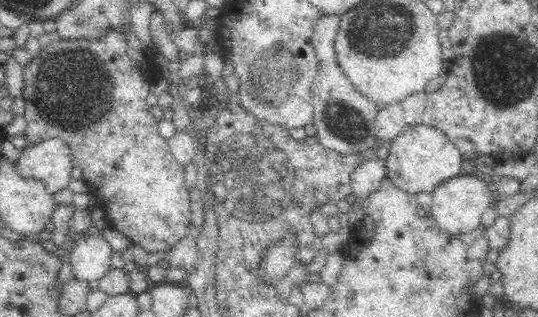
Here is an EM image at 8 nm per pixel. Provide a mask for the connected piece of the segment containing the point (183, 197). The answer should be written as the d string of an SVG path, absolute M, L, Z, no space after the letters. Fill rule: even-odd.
M110 32L109 36L99 40L58 40L50 42L42 48L42 52L24 70L26 85L23 90L23 97L26 100L25 117L27 118L25 131L28 132L34 143L40 142L40 140L60 138L70 146L74 157L74 166L82 170L82 178L93 186L92 192L98 197L101 205L98 213L99 215L101 212L105 213L110 227L124 233L147 252L166 251L183 236L193 233L193 229L190 228L192 208L190 207L190 194L186 188L186 178L184 177L186 174L185 166L176 160L174 153L170 150L169 142L159 135L159 124L150 113L151 108L145 100L150 94L150 85L132 69L132 63L126 55L124 39L115 32Z

